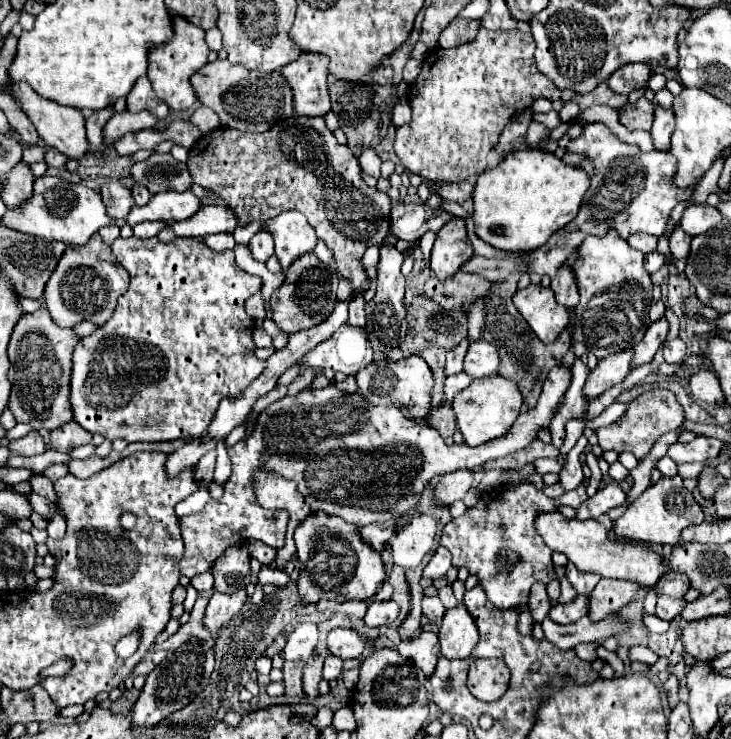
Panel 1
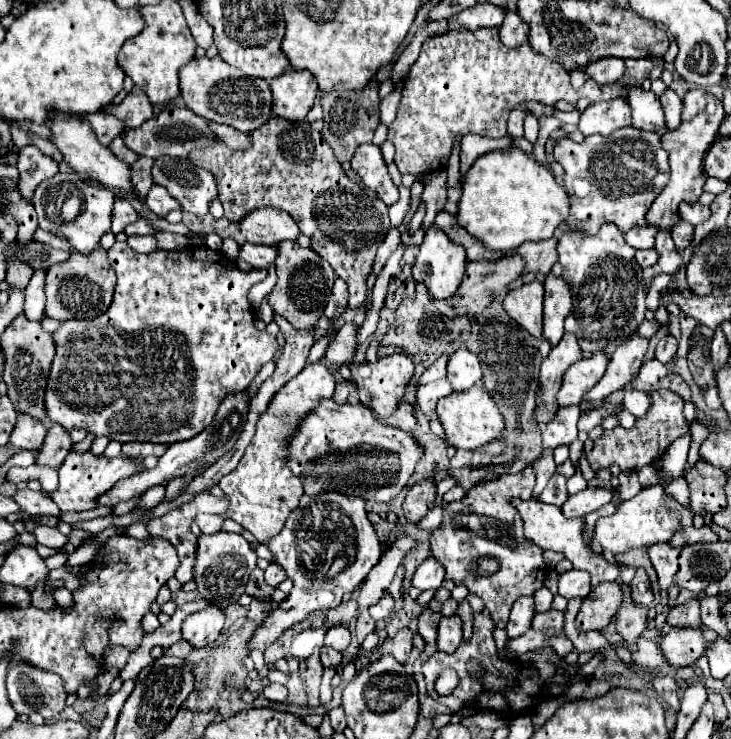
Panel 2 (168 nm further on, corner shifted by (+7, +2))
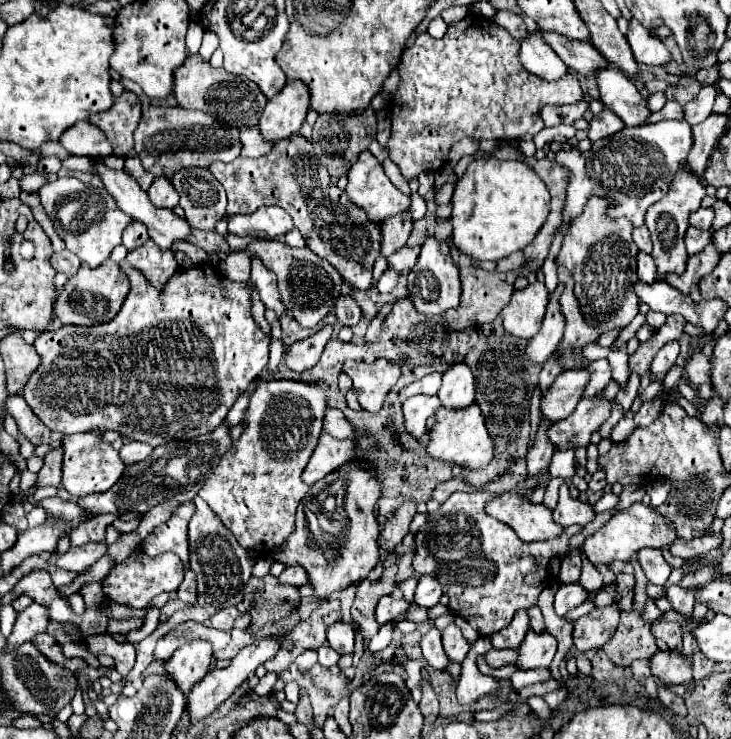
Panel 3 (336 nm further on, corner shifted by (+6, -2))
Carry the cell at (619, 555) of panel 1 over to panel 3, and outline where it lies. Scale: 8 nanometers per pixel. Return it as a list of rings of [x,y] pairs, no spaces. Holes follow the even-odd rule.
[[[501,494],[485,504],[485,512],[511,526],[523,542],[549,540],[563,534],[563,528],[551,518],[543,504],[531,504],[519,494]]]

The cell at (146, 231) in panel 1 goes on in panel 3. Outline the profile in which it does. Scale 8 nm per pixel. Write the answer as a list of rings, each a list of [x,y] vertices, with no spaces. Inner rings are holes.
[[[147,240],[141,248],[131,250],[127,254],[127,260],[133,268],[145,272],[147,280],[155,288],[163,288],[167,278],[179,268],[175,254],[171,250],[165,252],[165,250],[157,248],[157,244],[153,244],[153,240]]]

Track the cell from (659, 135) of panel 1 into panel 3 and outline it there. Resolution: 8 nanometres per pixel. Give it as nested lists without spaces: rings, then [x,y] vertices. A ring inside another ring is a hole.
[[[611,68],[601,70],[597,72],[597,88],[601,92],[601,102],[613,110],[625,126],[647,124],[651,116],[647,98],[641,94],[637,84],[629,80],[629,76]]]

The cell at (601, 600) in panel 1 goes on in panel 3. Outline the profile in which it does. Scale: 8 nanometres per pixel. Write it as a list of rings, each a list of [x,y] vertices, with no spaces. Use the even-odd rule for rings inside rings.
[[[617,602],[609,606],[595,606],[591,614],[581,616],[575,622],[573,644],[579,652],[603,646],[615,632],[619,624],[619,608]]]

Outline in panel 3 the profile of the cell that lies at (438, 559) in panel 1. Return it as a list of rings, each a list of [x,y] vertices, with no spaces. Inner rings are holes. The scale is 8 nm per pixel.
[[[421,576],[419,584],[415,588],[415,604],[431,608],[439,602],[443,594],[443,588],[439,584],[439,580],[433,580],[433,576]]]

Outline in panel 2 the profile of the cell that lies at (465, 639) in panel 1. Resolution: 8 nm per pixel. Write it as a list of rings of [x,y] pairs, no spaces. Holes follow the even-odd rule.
[[[444,616],[438,626],[438,650],[452,654],[462,642],[462,620],[458,616]]]

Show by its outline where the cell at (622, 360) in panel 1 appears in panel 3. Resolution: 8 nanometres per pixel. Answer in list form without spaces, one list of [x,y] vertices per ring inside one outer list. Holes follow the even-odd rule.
[[[567,370],[557,376],[553,386],[547,390],[541,400],[541,412],[545,418],[555,424],[573,412],[577,402],[583,396],[585,386],[589,384],[589,370]]]

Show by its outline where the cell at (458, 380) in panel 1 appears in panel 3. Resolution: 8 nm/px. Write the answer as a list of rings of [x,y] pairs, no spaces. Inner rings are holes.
[[[417,394],[409,400],[403,402],[403,414],[405,414],[405,428],[419,438],[427,428],[425,422],[429,416],[435,414],[435,410],[441,406],[441,400],[437,400],[437,396],[425,396],[425,394]]]

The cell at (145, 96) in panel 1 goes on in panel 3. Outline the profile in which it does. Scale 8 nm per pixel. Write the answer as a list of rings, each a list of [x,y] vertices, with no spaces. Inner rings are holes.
[[[125,90],[109,110],[93,114],[89,122],[97,124],[107,134],[113,144],[113,154],[133,156],[133,132],[141,120],[141,112],[143,108],[137,94]]]

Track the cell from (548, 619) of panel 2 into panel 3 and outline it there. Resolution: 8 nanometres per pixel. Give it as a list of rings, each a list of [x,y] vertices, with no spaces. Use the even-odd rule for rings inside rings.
[[[529,630],[525,640],[521,642],[517,666],[521,670],[541,668],[541,666],[547,668],[555,656],[555,652],[557,652],[557,638],[553,634]]]

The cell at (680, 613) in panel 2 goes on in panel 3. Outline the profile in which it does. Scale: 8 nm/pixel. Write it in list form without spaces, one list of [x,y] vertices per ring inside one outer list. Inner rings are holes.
[[[655,622],[651,632],[653,632],[653,636],[665,640],[669,648],[673,648],[673,650],[681,648],[681,638],[683,638],[681,624],[675,624],[675,622]]]

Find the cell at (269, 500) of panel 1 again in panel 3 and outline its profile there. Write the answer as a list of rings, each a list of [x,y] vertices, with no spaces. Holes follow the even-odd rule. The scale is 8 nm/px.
[[[267,380],[261,382],[251,396],[249,408],[243,416],[243,436],[221,458],[219,466],[213,470],[199,492],[199,496],[219,514],[225,528],[233,532],[243,548],[271,552],[293,532],[295,508],[309,492],[309,486],[301,480],[301,472],[305,470],[305,464],[313,454],[313,448],[317,446],[319,434],[323,430],[323,414],[329,400],[327,396],[329,386],[325,384],[325,380],[313,380],[313,384],[299,380]]]

